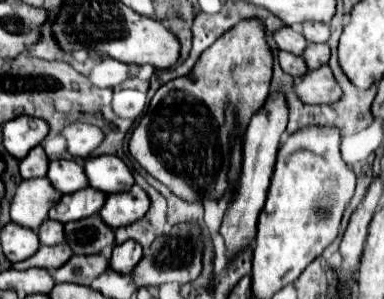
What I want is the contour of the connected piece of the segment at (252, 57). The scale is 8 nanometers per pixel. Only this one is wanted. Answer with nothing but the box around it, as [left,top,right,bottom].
[129,18,273,200]

